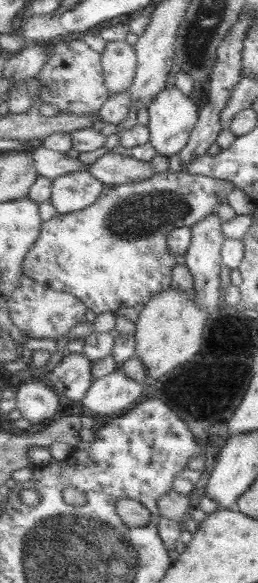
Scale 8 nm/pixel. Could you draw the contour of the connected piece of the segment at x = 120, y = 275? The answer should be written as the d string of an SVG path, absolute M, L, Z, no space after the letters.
M183 170L165 171L148 180L126 185L108 185L96 205L78 213L60 213L45 222L42 236L28 254L24 274L54 290L75 294L98 315L115 313L120 308L136 306L140 302L148 303L152 297L173 288L178 255L167 256L170 234L175 229L193 228L204 218L216 214L222 204L228 204L228 196L234 188L238 187L228 179L190 174Z

